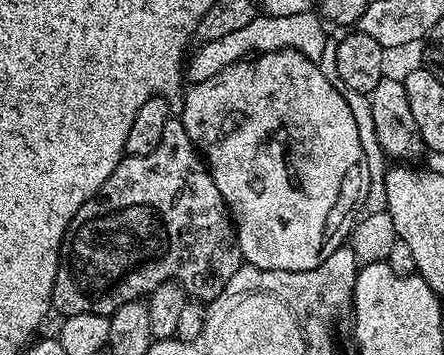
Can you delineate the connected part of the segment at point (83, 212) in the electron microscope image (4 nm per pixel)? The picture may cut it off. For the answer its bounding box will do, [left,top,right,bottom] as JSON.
[51,117,243,317]

